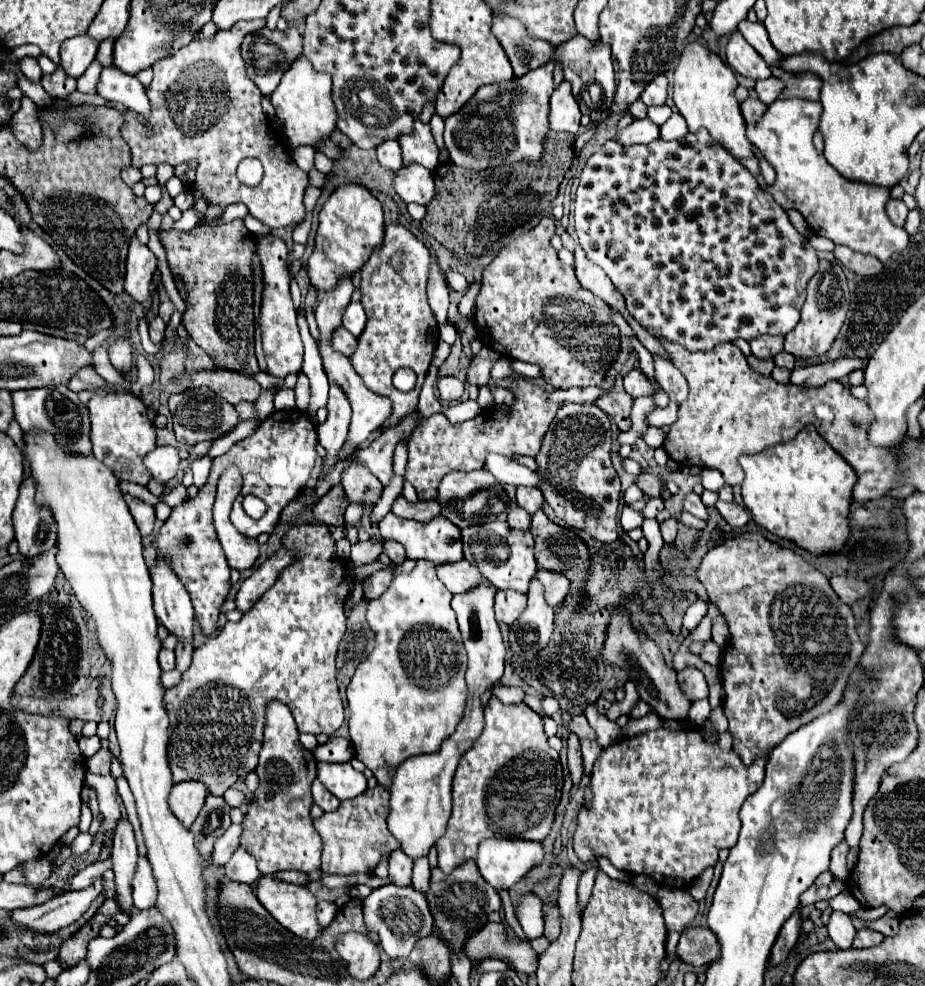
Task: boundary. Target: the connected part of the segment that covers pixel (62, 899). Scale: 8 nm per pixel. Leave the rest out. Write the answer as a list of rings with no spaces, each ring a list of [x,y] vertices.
[[[102,878],[94,880],[88,888],[78,892],[66,892],[48,900],[46,904],[14,910],[14,920],[38,932],[56,932],[72,922],[76,922],[90,906],[90,902],[102,892]]]

